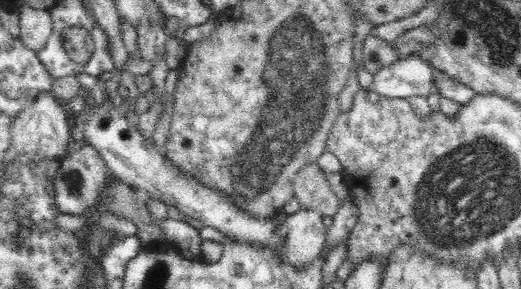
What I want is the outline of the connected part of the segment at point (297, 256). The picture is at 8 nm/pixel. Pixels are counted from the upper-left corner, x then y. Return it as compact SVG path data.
M302 206L289 216L285 223L287 236L287 253L283 261L291 263L311 262L324 248L327 239L327 230L323 224L323 212Z

